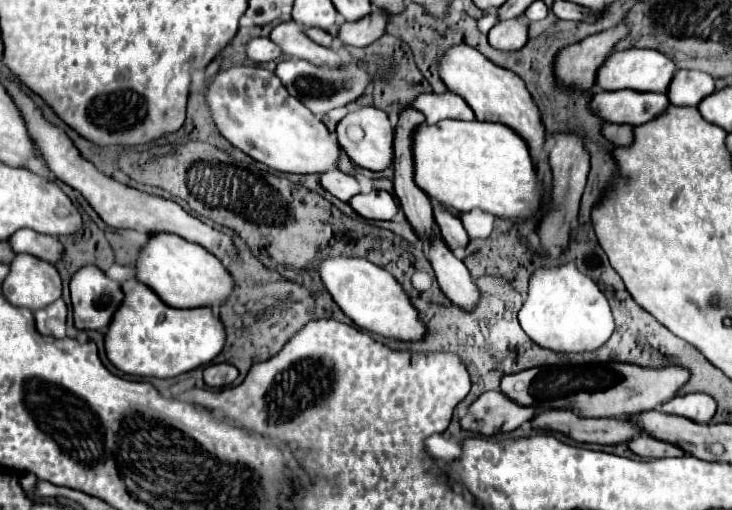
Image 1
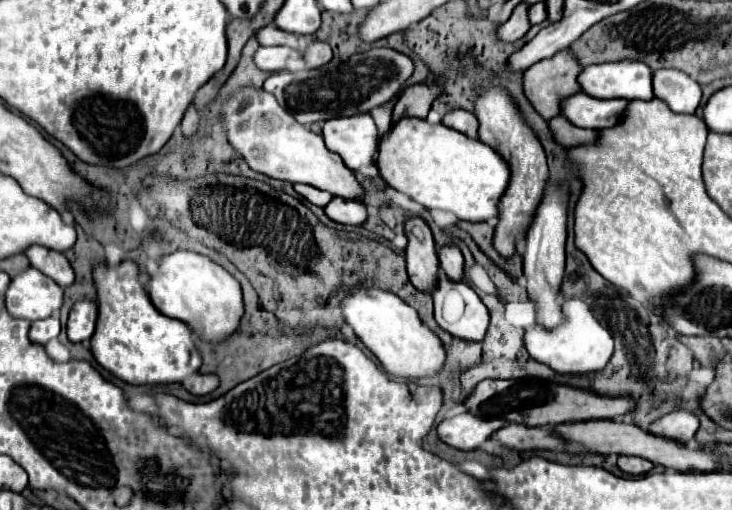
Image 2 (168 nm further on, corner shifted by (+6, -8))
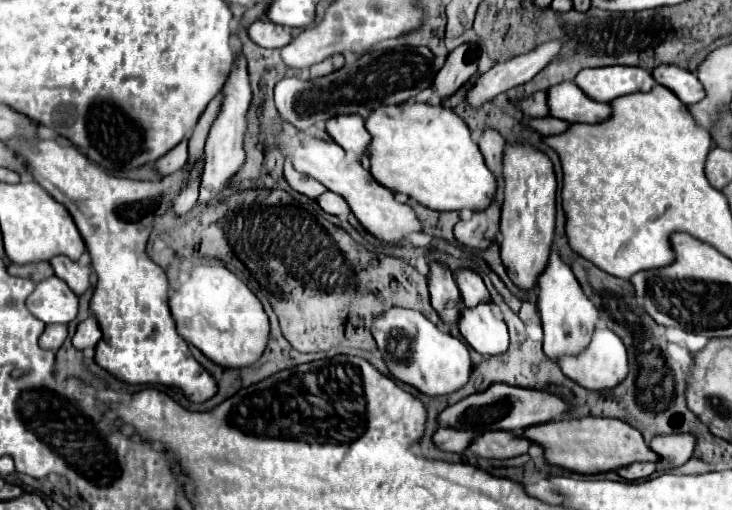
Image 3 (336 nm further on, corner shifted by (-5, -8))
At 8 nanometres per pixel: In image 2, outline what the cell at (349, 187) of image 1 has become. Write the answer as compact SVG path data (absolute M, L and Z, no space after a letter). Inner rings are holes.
M293 184L293 188L295 188L297 194L301 194L303 198L307 198L307 200L309 200L311 204L315 204L315 206L325 206L325 202L329 202L329 200L333 198L329 192L317 190L317 188L307 186L307 184Z

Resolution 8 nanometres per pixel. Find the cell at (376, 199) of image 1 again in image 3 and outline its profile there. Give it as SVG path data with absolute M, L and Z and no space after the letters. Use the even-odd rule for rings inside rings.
M326 192L326 194L322 194L322 196L318 198L318 204L320 204L320 208L322 208L324 212L334 214L334 216L342 216L342 214L348 216L348 214L350 214L350 208L348 208L346 200L344 200L342 196L334 194L334 192Z

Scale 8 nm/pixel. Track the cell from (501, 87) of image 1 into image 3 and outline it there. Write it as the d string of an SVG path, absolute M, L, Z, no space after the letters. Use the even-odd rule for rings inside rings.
M506 142L504 148L504 204L500 220L500 254L512 282L524 290L536 284L538 274L548 262L556 218L556 174L552 160L526 142Z

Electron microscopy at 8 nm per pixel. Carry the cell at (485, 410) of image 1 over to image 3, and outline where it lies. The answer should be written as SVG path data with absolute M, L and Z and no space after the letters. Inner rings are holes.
M438 428L434 434L434 444L446 452L458 452L464 454L474 438L480 436L478 432L470 430L456 430L456 428Z

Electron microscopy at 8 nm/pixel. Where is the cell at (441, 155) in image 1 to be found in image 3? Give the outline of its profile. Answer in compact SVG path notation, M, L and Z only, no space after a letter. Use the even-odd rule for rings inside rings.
M404 104L404 106L384 106L366 118L368 132L372 134L370 152L370 172L372 176L386 188L402 192L422 206L438 212L452 212L452 210L470 210L480 212L486 210L496 198L496 176L486 166L486 160L472 140L468 126L448 108L444 106L430 106L430 104Z

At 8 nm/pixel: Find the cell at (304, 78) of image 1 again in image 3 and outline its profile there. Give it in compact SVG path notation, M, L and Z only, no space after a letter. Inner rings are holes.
M396 46L360 56L344 68L312 80L284 78L274 88L274 100L280 116L298 130L308 130L316 122L326 122L338 114L360 114L368 118L380 106L396 106L412 100L418 92L428 88L434 78L432 52L424 46Z

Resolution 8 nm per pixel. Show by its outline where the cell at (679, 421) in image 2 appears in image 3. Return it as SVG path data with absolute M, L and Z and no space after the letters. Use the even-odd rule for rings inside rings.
M660 434L654 436L650 442L652 450L662 456L662 462L666 468L676 468L682 466L694 452L696 446L696 436L694 434Z

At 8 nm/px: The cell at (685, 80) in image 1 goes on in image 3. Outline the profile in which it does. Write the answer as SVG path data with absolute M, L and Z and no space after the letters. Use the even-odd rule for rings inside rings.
M658 66L652 76L658 84L672 90L686 106L692 106L706 96L702 82L690 70L678 66Z

